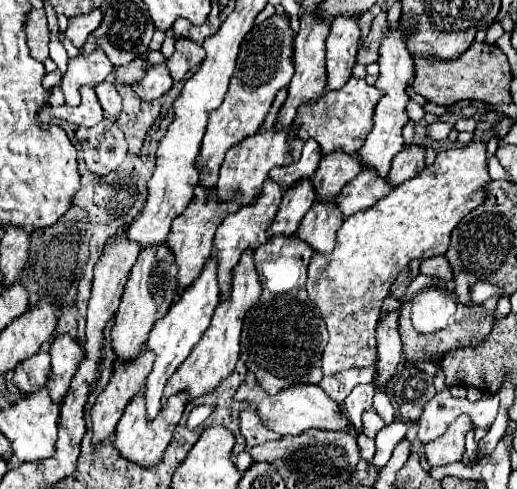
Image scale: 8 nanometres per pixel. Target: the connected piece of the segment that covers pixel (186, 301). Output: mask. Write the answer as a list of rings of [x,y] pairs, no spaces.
[[[212,252],[212,256],[206,260],[200,276],[178,294],[178,300],[174,300],[174,304],[170,306],[170,310],[166,312],[166,316],[162,320],[158,320],[158,324],[154,324],[150,338],[146,342],[146,346],[156,354],[154,360],[154,368],[146,380],[146,408],[148,408],[148,418],[154,418],[160,410],[160,398],[162,398],[162,390],[166,386],[166,380],[174,374],[174,370],[186,360],[186,356],[190,354],[190,350],[194,348],[194,344],[200,340],[200,336],[206,332],[206,328],[210,326],[212,320],[212,312],[218,304],[218,256],[216,252]]]

